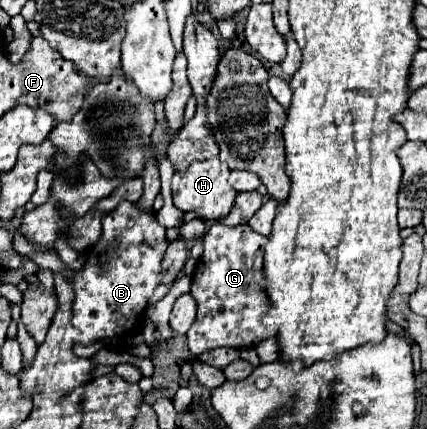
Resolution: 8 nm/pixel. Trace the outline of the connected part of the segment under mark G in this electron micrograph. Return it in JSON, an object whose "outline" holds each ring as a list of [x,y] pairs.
{"outline":[[[213,223],[203,237],[203,257],[193,273],[191,295],[197,301],[197,319],[187,331],[189,351],[201,355],[217,347],[253,349],[257,343],[274,338],[279,331],[274,323],[271,303],[265,291],[263,247],[267,239],[249,225],[227,227]]]}

